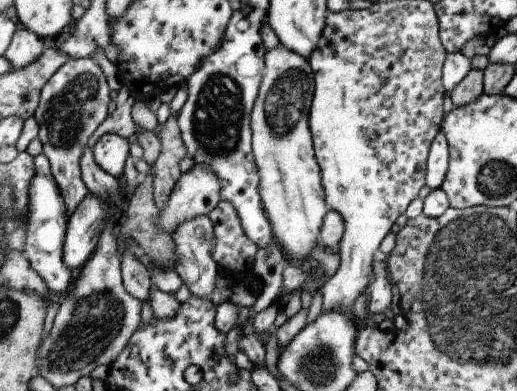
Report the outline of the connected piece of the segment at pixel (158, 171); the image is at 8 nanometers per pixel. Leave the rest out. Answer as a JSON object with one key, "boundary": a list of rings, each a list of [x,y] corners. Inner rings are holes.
{"boundary":[[[171,114],[164,123],[159,137],[162,141],[162,152],[153,166],[154,198],[160,210],[170,202],[174,187],[182,176],[181,161],[189,156],[185,145],[178,114]]]}

